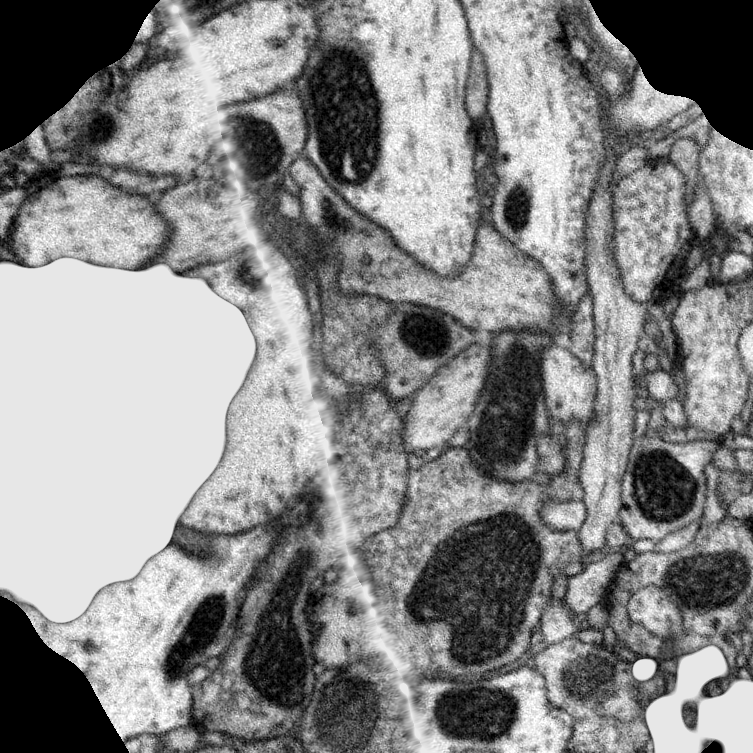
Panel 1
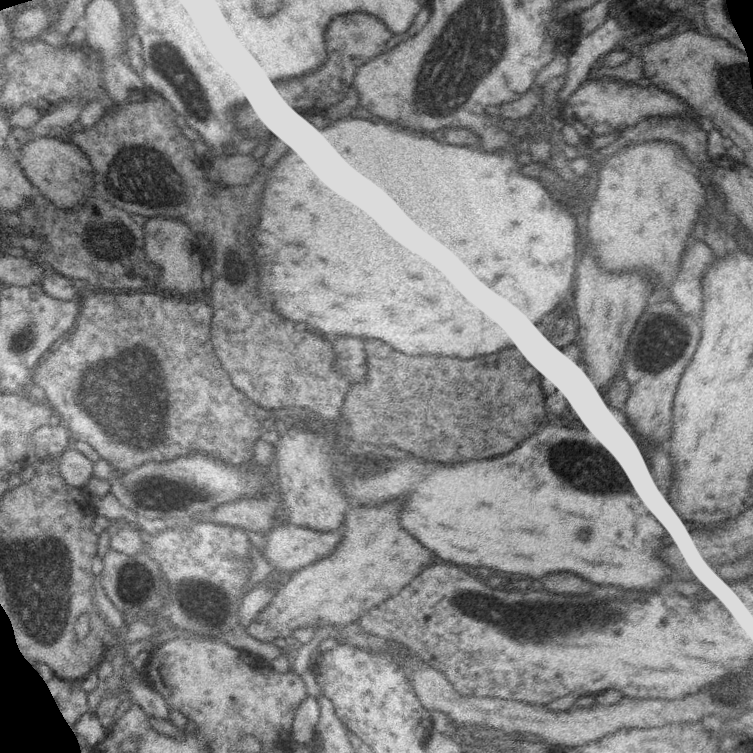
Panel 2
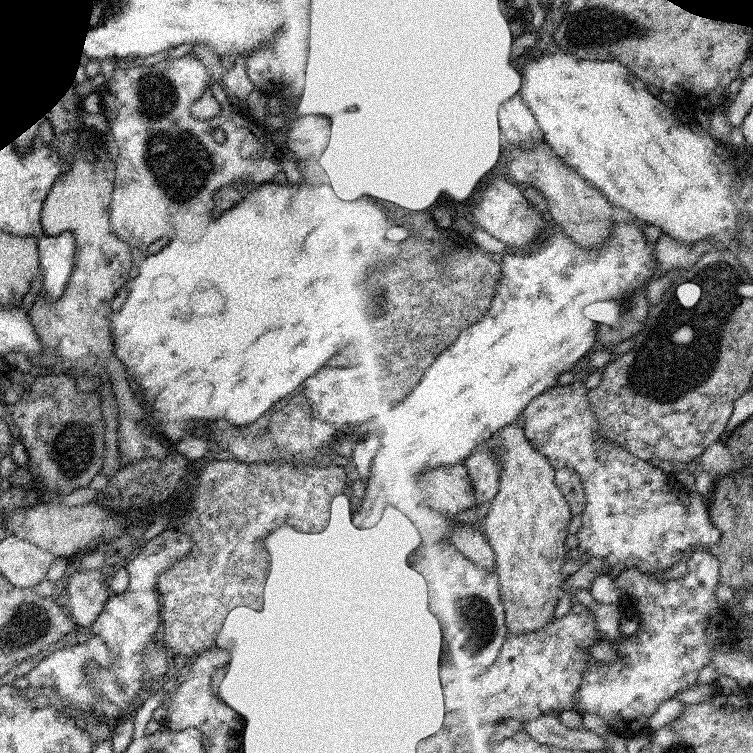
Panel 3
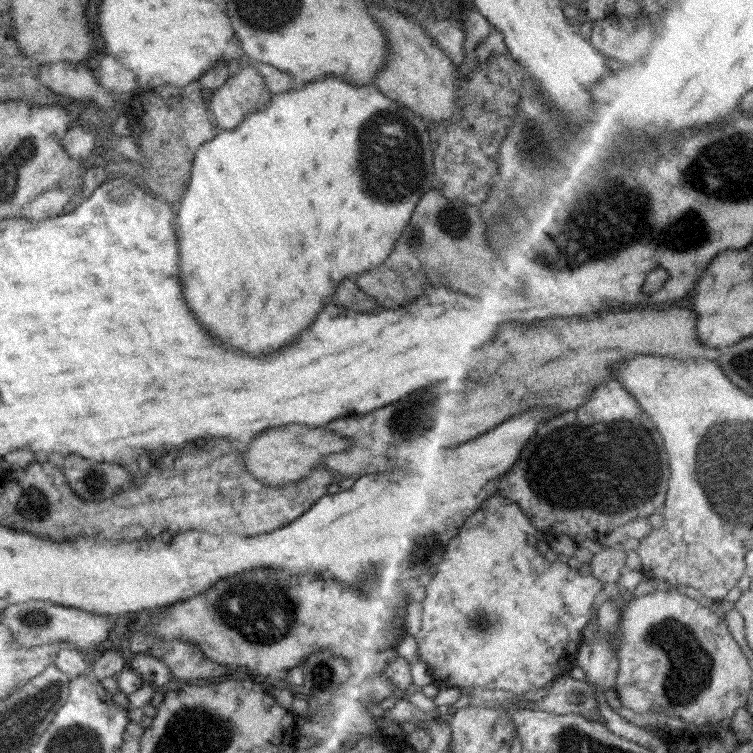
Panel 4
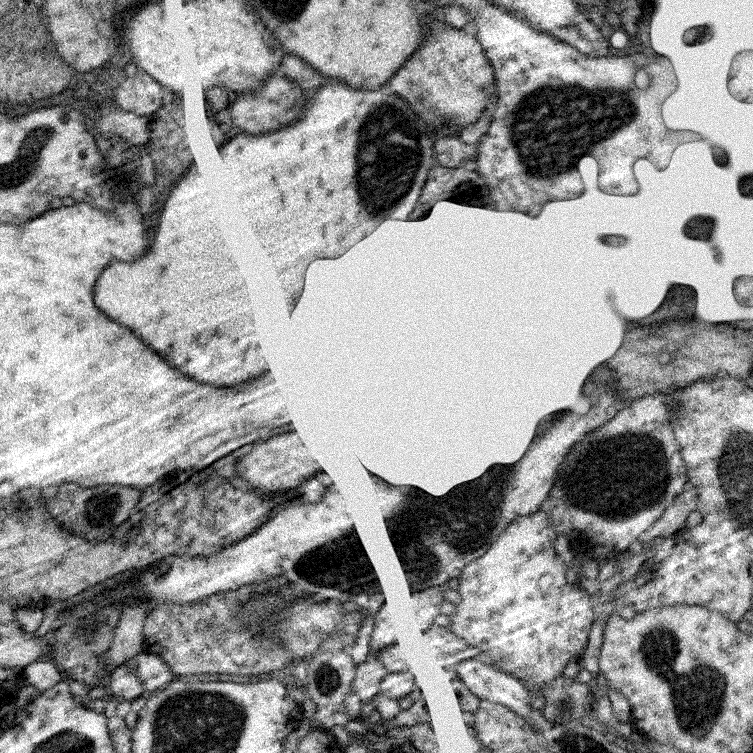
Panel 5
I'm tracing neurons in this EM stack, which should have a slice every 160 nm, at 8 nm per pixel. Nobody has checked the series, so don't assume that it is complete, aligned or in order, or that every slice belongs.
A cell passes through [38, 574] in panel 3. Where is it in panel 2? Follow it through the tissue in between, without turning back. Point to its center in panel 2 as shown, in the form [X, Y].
[10, 190]

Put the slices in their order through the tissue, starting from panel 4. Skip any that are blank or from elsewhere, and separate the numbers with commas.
4, 5, 1, 2, 3

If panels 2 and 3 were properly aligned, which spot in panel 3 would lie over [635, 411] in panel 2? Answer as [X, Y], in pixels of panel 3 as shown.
[549, 196]

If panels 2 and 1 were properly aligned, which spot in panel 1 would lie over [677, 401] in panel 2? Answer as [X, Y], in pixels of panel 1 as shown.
[290, 93]

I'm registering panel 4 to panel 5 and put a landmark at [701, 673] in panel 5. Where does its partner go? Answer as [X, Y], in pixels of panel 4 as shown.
[692, 659]

